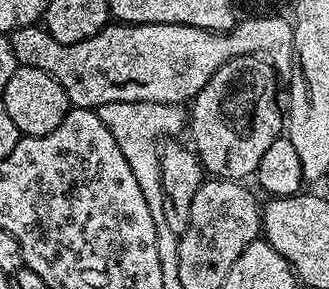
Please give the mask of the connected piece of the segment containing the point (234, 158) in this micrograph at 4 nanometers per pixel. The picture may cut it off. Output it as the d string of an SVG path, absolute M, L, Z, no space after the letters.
M263 56L235 57L222 63L222 67L214 71L210 83L206 83L206 87L202 87L199 95L192 98L190 145L196 156L200 158L201 165L213 178L238 182L251 178L255 174L258 162L262 160L262 154L270 148L270 143L274 143L276 137L281 136L282 105L276 102L276 80L278 80L276 70Z

